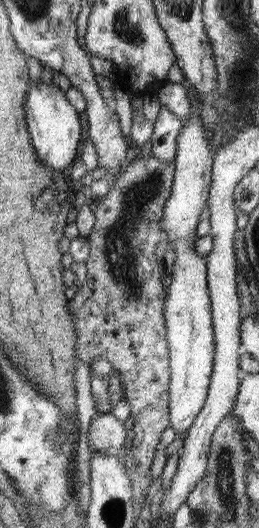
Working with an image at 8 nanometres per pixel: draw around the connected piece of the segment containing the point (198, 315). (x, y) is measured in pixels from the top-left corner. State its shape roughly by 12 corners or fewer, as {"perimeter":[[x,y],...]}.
{"perimeter":[[181,128],[161,220],[176,255],[163,303],[170,427],[187,435],[215,359],[206,258],[194,243],[214,155]]}

